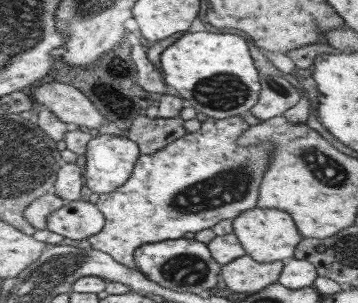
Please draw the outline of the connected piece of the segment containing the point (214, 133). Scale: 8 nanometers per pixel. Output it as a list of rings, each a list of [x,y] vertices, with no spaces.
[[[239,116],[222,119],[207,117],[200,123],[198,131],[186,133],[152,154],[139,154],[124,184],[112,192],[99,194],[94,206],[102,213],[105,222],[98,233],[85,239],[87,244],[108,253],[114,261],[134,269],[136,266],[132,253],[138,246],[166,239],[179,239],[186,232],[211,229],[220,220],[233,219],[243,210],[254,208],[262,174],[276,145],[272,141],[238,145],[236,140],[242,132],[246,132],[248,124]]]

